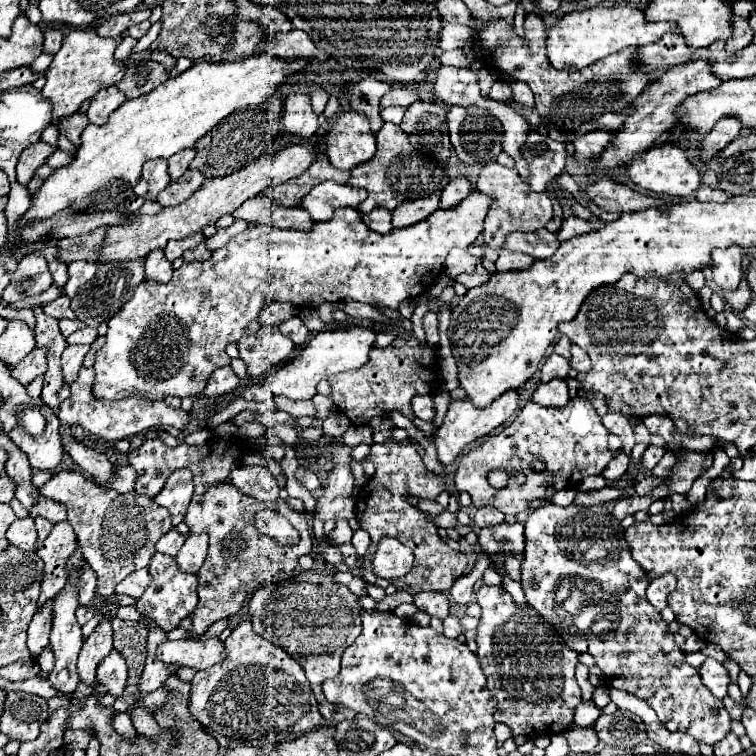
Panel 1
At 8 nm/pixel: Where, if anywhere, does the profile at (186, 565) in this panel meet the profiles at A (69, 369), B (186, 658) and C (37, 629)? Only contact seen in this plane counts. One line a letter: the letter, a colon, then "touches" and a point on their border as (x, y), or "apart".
A: apart
B: apart
C: apart

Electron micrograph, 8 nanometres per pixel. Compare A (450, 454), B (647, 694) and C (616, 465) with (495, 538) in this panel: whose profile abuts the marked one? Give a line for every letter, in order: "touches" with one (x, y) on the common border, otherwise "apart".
A: apart
B: touches (523, 552)
C: apart

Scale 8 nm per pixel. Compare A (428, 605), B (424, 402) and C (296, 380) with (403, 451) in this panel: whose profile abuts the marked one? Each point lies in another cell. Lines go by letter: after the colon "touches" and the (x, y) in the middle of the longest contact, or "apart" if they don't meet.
A: touches (431, 590)
B: apart
C: apart

